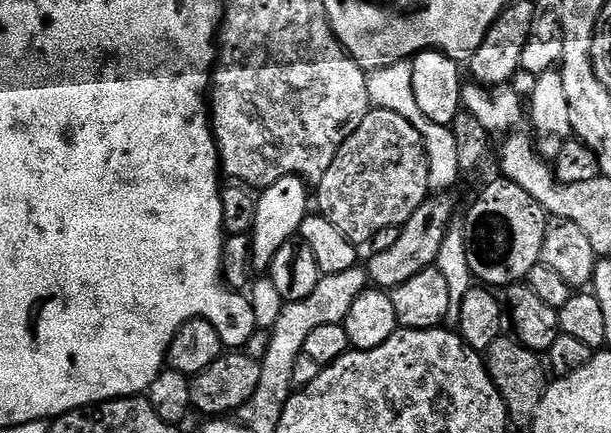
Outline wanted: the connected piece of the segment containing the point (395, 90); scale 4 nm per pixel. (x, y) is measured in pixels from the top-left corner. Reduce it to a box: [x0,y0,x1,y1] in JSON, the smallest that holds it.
[367,60,461,195]

